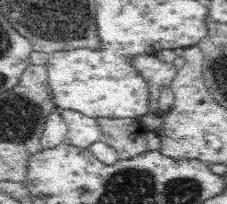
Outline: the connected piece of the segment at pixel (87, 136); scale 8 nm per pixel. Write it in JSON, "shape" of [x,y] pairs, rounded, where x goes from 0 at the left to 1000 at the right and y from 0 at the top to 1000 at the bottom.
{"shape":[[[247,529],[247,549],[269,564],[291,608],[286,706],[383,730],[392,706],[441,686],[445,623],[414,574],[313,534]]]}

